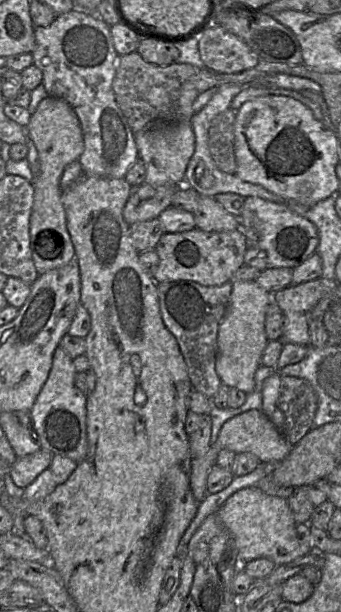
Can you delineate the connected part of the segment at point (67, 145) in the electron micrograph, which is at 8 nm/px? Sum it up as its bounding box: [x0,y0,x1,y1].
[27,96,84,275]

